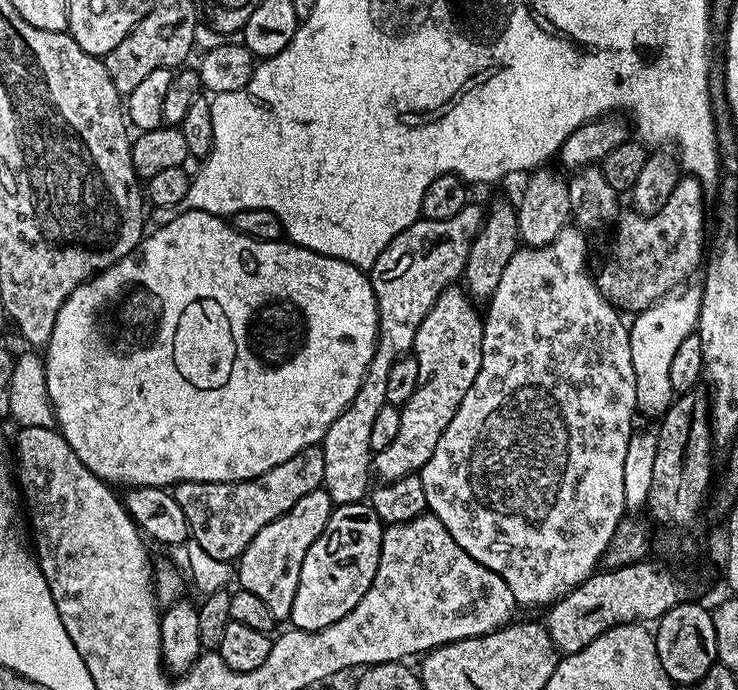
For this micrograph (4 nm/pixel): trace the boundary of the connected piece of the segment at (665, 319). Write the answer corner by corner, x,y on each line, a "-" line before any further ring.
684,286
651,304
642,312
635,313
631,321
628,337
630,338
630,358
634,362
636,378
636,407
641,413
648,412
652,404
663,405
666,393
666,377
670,362
682,343
682,338
693,335
700,313
700,288

